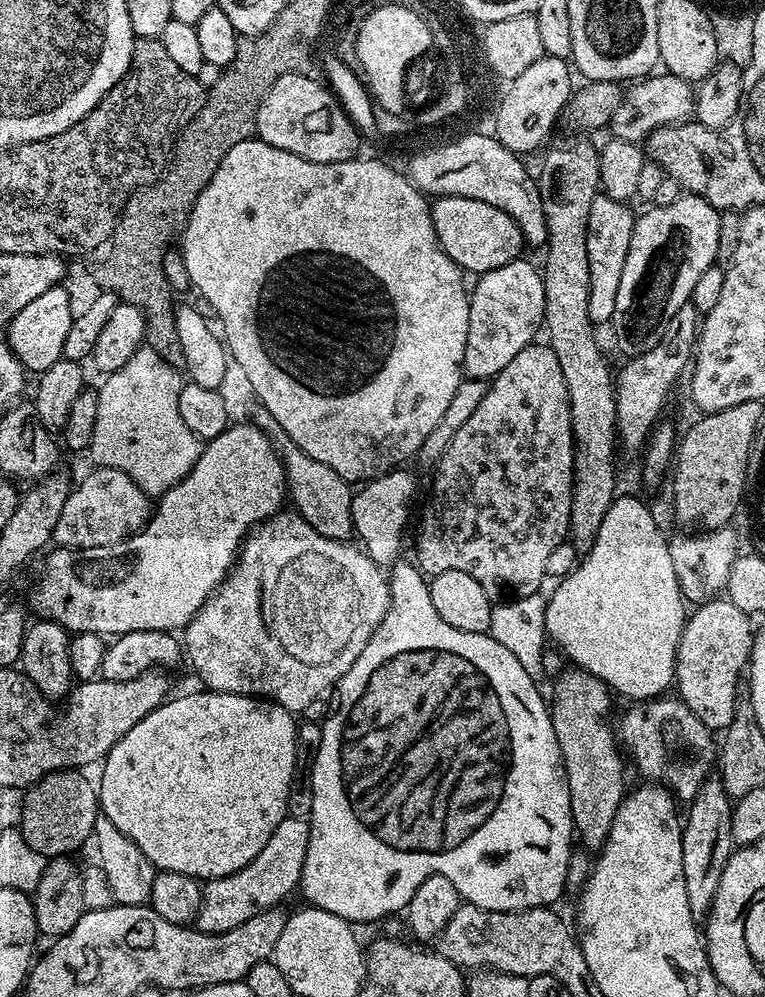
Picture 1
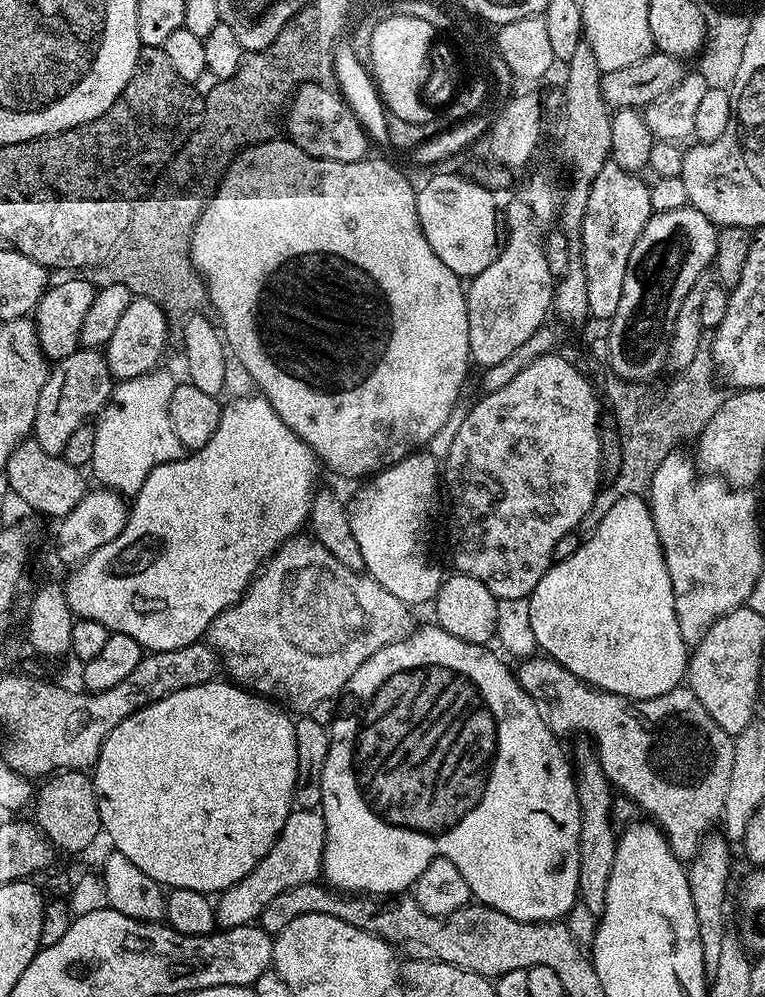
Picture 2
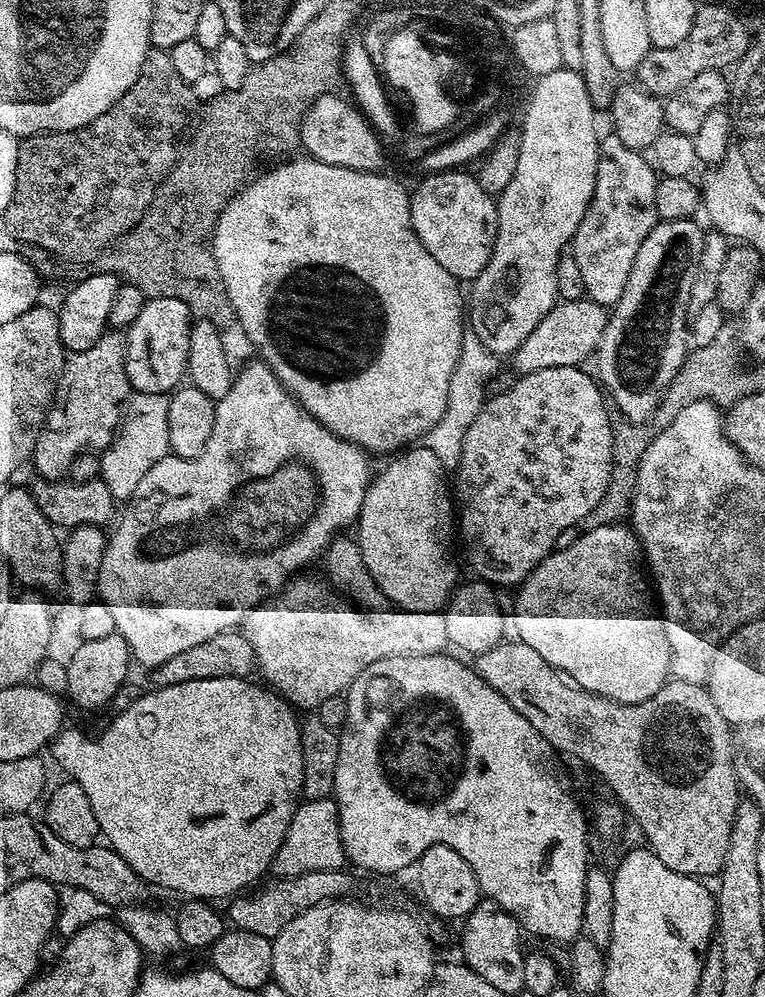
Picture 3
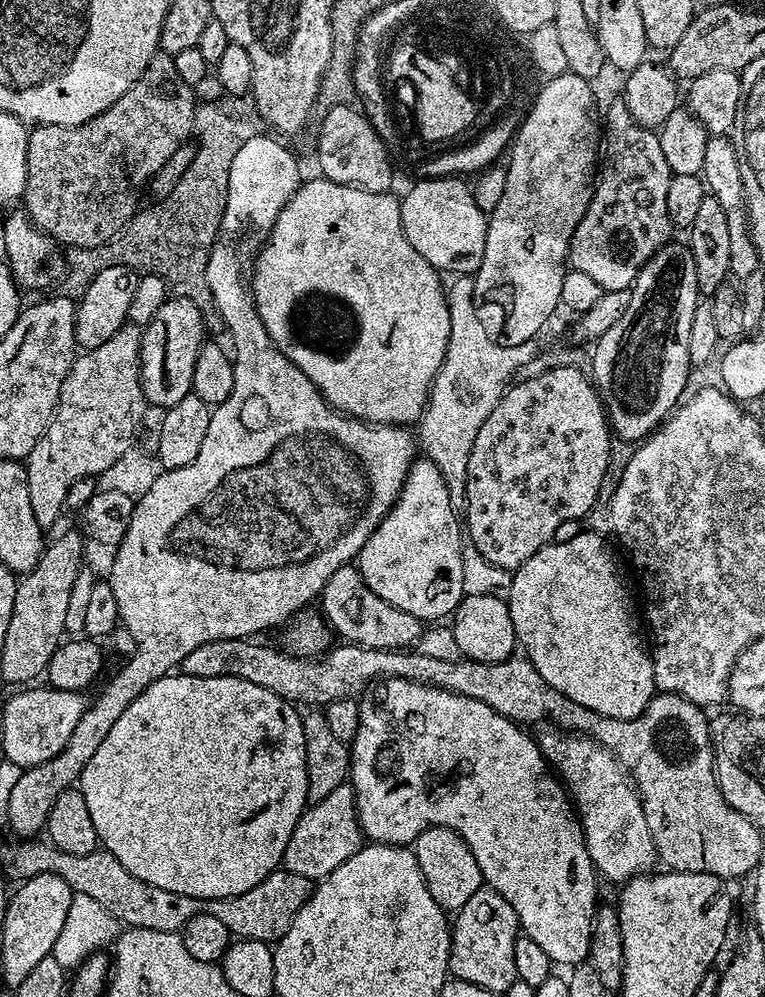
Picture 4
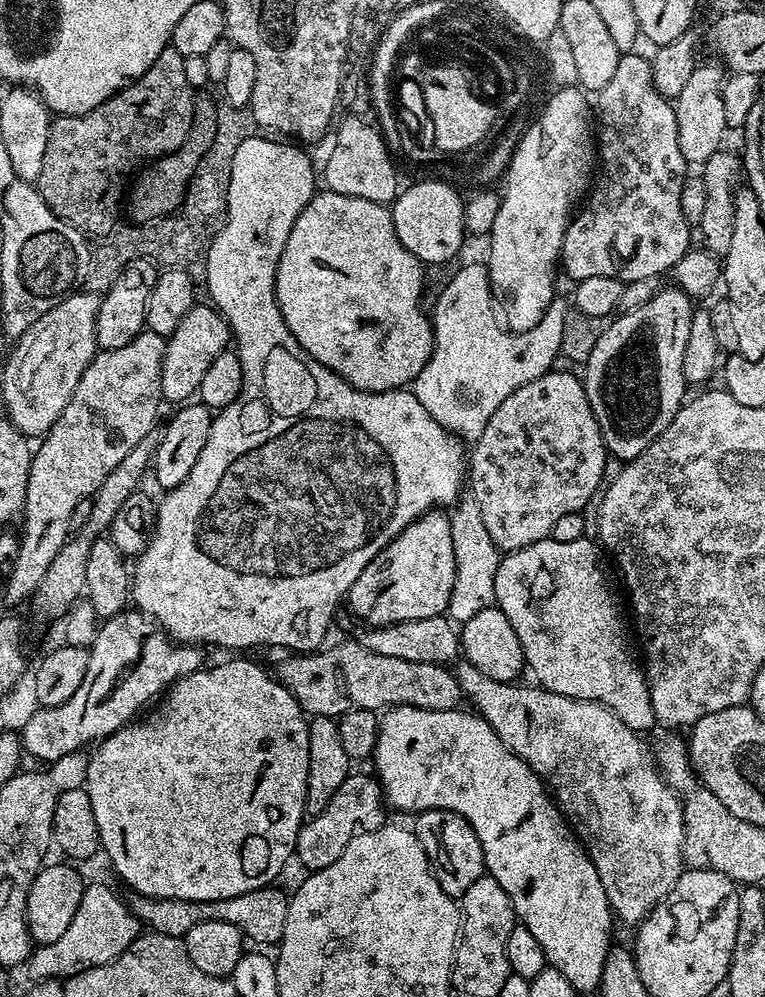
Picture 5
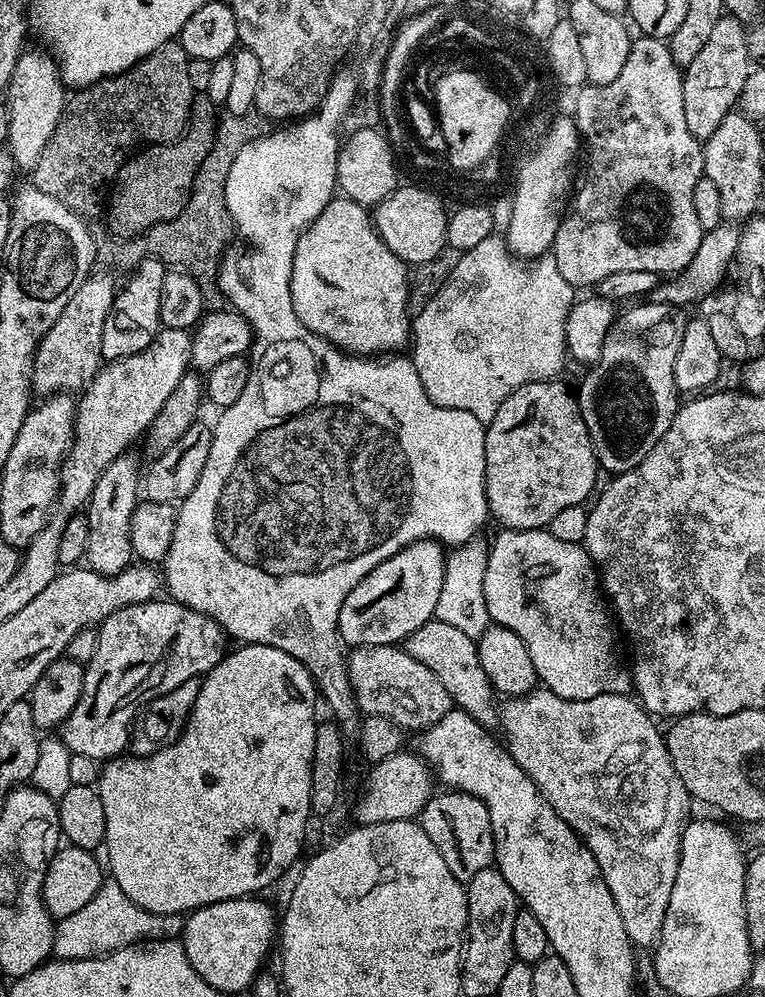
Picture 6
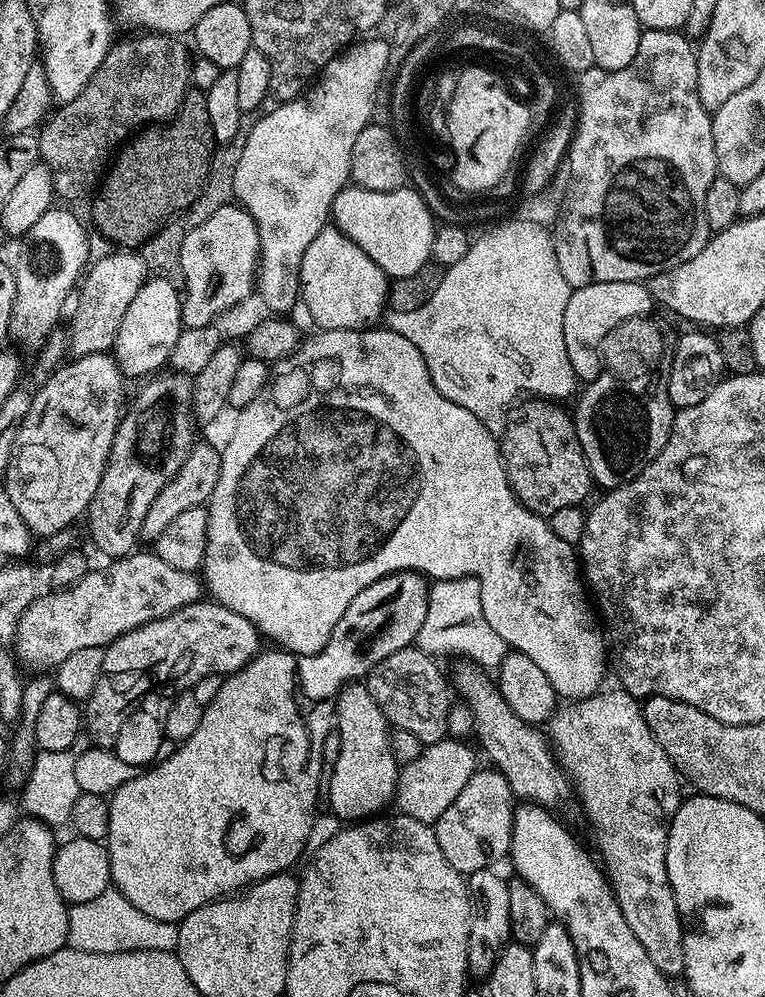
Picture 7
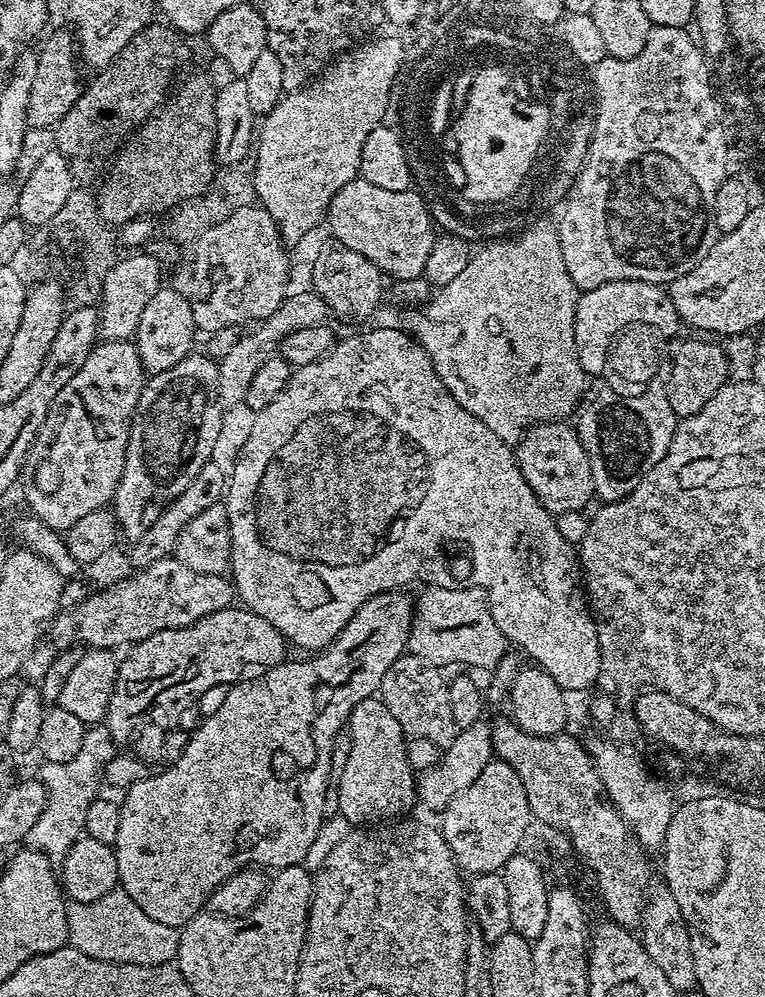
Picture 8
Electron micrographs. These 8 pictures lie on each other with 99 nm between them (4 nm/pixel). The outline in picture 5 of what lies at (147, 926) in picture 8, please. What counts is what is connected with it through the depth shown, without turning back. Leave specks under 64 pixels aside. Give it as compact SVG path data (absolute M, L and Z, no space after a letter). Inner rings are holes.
M85 883L82 902L78 902L78 910L70 926L56 942L39 945L28 957L26 969L29 981L77 976L79 972L108 964L129 951L141 935L140 917L132 911L127 899L123 900L108 884Z

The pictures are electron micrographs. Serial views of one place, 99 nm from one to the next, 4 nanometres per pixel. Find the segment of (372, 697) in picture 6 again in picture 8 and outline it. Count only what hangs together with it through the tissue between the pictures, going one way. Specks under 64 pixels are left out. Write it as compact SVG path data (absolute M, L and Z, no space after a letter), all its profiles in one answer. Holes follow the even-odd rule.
M411 654L399 656L386 670L378 689L378 699L384 703L386 710L394 714L398 726L402 726L405 737L426 738L429 742L434 742L442 750L447 750L454 742L458 731L454 722L454 710L450 710L450 690L448 689L448 680L443 676L441 669L437 665L431 664L429 660L423 660Z

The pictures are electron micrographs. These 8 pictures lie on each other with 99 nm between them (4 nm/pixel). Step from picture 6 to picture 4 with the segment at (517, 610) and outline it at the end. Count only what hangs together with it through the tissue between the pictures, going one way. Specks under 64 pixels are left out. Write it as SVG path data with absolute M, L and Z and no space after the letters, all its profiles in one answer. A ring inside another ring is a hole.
M581 530L577 537L571 539L570 542L547 544L542 550L538 550L538 554L534 554L534 558L530 558L523 566L515 569L512 585L506 599L508 601L508 609L510 610L510 618L514 622L516 638L523 655L534 666L534 670L538 670L538 674L542 674L542 678L546 678L546 682L550 686L554 686L554 690L566 694L566 698L578 702L578 706L586 706L586 710L594 710L606 718L630 720L638 718L646 710L646 706L651 702L652 697L657 695L658 689L654 682L652 653L646 647L645 637L644 640L640 637L642 620L638 615L637 597L634 595L634 592L634 597L632 597L632 592L628 589L627 582L624 581L624 572L620 569L620 564L616 561L615 554L608 549L608 544L603 540L602 536L599 531Z

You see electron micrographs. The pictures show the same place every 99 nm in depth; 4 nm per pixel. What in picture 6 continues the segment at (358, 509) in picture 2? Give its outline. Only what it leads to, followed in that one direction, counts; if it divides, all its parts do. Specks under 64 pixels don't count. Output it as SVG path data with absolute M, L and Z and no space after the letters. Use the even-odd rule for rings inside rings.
M419 540L413 544L408 544L398 554L386 558L342 602L340 611L340 639L349 649L361 648L362 646L382 646L383 644L399 645L418 626L422 626L426 621L433 619L438 606L438 594L442 594L442 578L444 577L444 562L446 559L445 545L438 540Z

